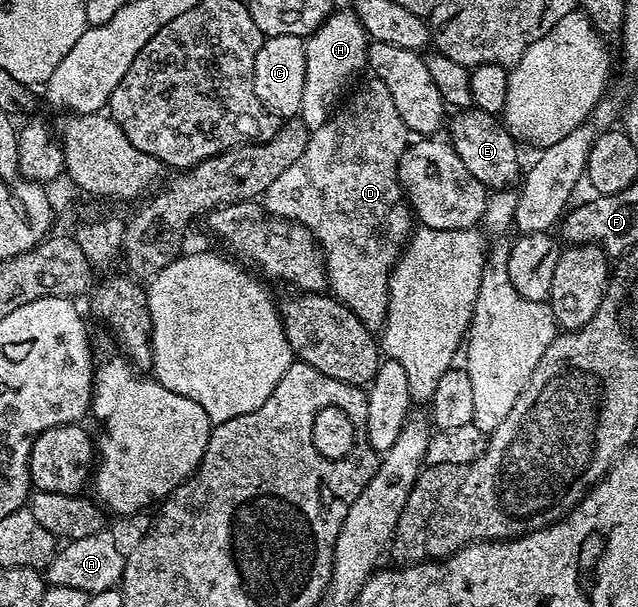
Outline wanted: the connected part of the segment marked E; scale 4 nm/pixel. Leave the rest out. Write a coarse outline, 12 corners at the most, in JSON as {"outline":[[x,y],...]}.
{"outline":[[494,113],[449,121],[461,163],[488,191],[520,180],[520,146]]}

